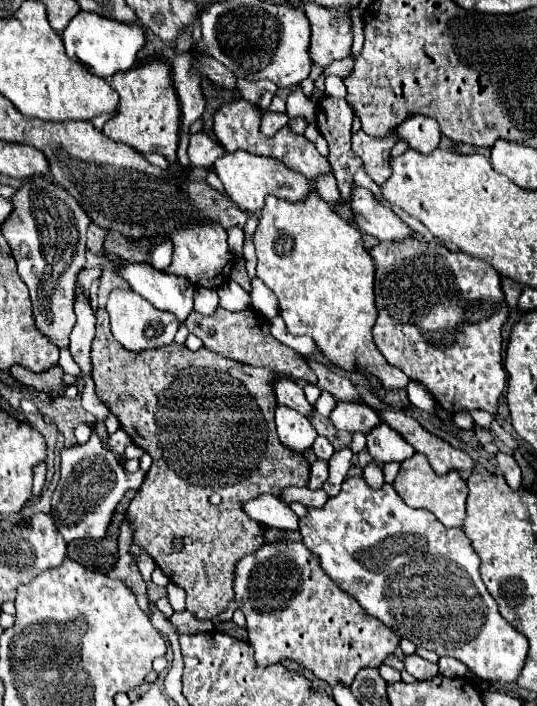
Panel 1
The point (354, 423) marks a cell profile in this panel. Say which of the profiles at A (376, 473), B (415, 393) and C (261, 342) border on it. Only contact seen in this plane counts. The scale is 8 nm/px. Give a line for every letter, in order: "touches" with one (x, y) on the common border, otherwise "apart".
A: apart
B: apart
C: apart

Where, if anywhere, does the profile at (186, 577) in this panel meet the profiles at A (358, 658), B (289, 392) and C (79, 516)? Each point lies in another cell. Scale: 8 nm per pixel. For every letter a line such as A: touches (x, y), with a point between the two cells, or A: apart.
A: touches (236, 563)
B: touches (288, 379)
C: touches (142, 481)

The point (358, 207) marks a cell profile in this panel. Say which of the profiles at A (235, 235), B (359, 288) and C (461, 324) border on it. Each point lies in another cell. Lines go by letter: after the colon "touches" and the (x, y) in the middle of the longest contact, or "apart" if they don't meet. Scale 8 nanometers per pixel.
A: apart
B: touches (355, 226)
C: touches (397, 239)

